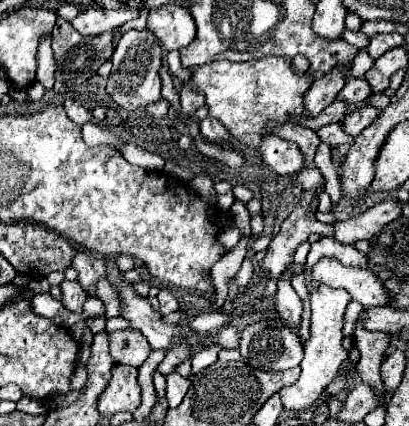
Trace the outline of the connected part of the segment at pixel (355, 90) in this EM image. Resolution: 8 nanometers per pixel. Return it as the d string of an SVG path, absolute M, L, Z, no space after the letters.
M348 77L344 88L337 95L339 100L346 100L350 104L358 104L362 100L366 100L370 96L370 86L366 84L366 80L354 77Z

